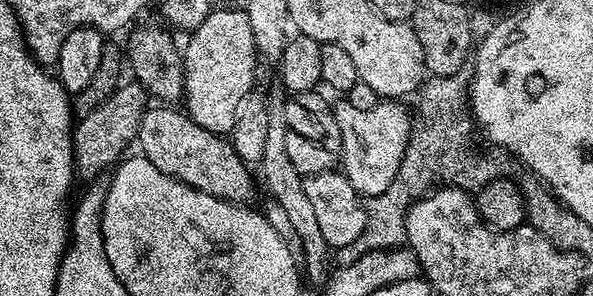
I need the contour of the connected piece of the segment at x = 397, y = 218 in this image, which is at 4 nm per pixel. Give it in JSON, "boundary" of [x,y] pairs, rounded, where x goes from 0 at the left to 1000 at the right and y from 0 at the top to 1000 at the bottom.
{"boundary":[[[796,243],[725,253],[717,264],[702,334],[705,382],[696,405],[678,557],[651,645],[626,662],[616,682],[619,760],[610,794],[590,831],[577,831],[562,851],[560,882],[568,905],[594,895],[621,851],[680,831],[686,818],[683,733],[690,706],[730,642],[735,611],[747,601],[739,615],[752,615],[791,652],[806,652],[836,601],[855,601],[862,588],[858,578],[867,544],[848,503],[825,507],[815,551],[772,551],[796,470],[796,443],[799,456],[799,409],[789,385],[794,280]]]}

